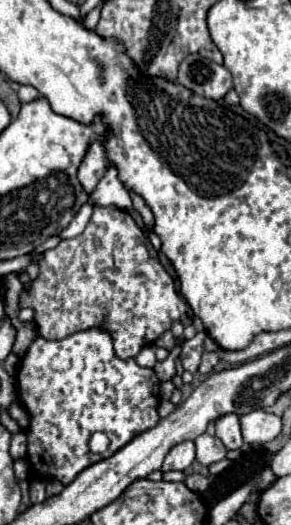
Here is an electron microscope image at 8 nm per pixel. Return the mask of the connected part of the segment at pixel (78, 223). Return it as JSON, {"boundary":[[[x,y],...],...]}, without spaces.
{"boundary":[[[86,202],[84,208],[80,208],[80,212],[74,216],[72,224],[60,234],[60,238],[74,238],[74,236],[82,234],[84,228],[86,228],[86,224],[88,224],[88,220],[90,220],[90,216],[92,216],[92,204]]]}

